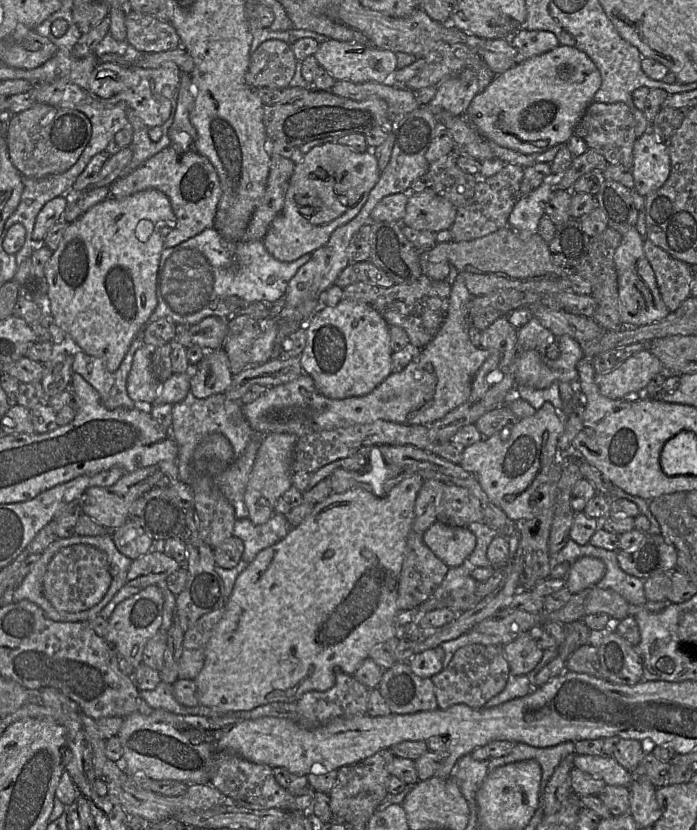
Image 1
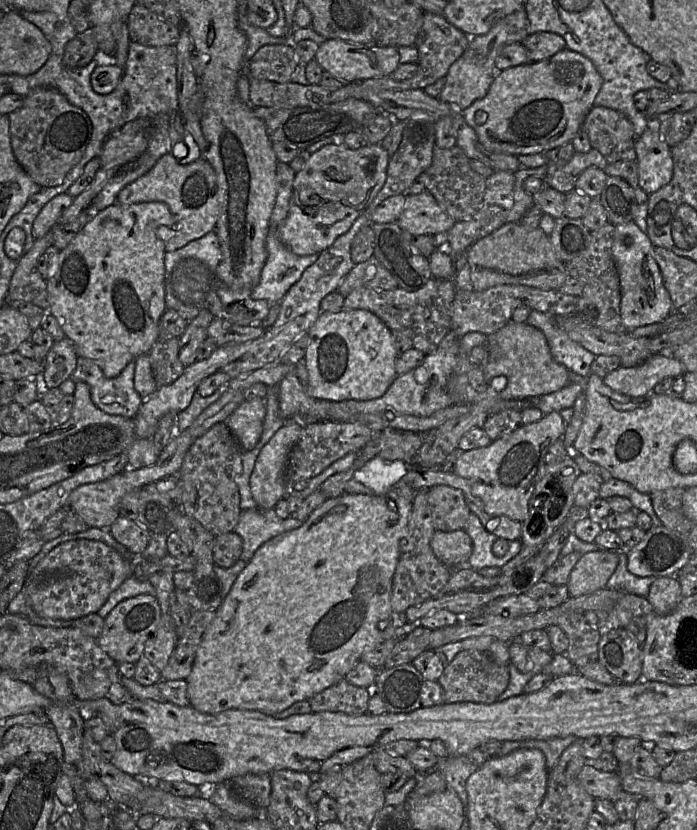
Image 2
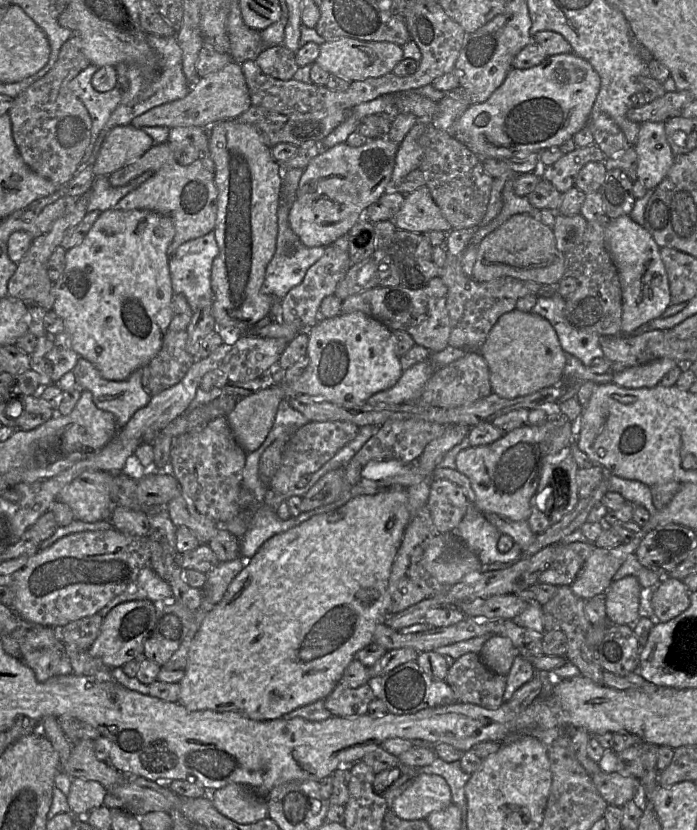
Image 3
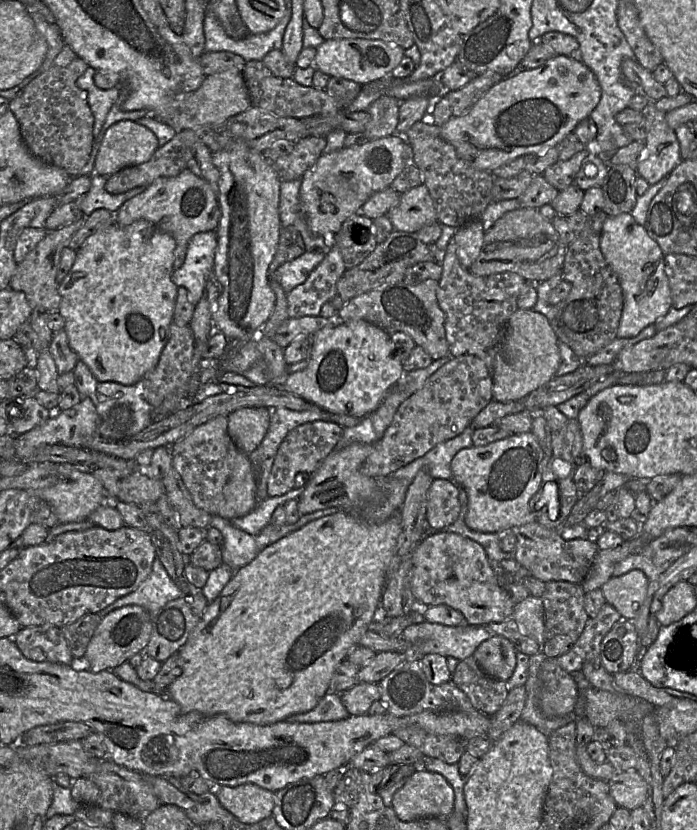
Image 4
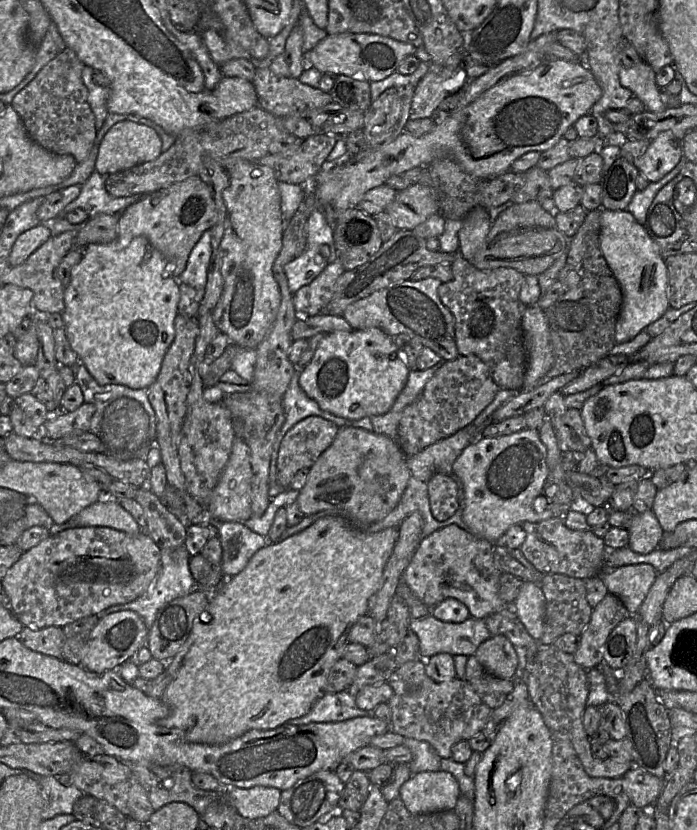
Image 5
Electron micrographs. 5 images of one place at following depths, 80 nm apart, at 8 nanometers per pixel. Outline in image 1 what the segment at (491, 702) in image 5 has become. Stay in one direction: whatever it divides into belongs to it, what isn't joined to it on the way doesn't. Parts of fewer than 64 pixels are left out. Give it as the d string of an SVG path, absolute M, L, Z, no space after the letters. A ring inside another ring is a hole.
M472 644L459 648L447 667L431 677L438 708L446 709L456 704L481 708L503 691L510 676L510 667L501 646Z

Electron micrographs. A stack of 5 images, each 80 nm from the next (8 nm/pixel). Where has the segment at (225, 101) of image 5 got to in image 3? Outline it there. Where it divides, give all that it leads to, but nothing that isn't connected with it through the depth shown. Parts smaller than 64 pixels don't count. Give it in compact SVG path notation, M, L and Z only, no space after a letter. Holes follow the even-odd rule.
M232 61L221 70L198 79L187 96L149 110L134 118L130 125L140 129L156 126L170 129L188 126L209 128L221 121L237 119L252 106L241 65Z

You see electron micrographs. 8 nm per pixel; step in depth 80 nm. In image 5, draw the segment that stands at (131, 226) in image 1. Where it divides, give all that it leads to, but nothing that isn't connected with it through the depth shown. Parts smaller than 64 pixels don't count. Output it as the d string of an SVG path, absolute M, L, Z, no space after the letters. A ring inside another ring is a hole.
M137 236L128 244L121 244L116 238L110 243L88 244L84 249L81 261L71 271L69 284L64 289L65 309L62 318L65 325L67 339L71 348L78 354L80 363L84 364L94 379L102 386L120 384L132 389L147 389L157 378L166 351L174 340L174 320L180 299L179 284L177 276L171 270L166 272L169 261L165 256L151 246L144 236Z

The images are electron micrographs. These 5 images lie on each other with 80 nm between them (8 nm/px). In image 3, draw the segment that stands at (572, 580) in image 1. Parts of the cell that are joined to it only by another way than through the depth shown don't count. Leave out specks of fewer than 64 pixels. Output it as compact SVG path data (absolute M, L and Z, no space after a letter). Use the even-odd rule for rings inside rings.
M641 528L631 541L623 542L617 547L595 547L570 584L573 593L584 600L605 593L616 571L636 551L645 535L645 528Z

